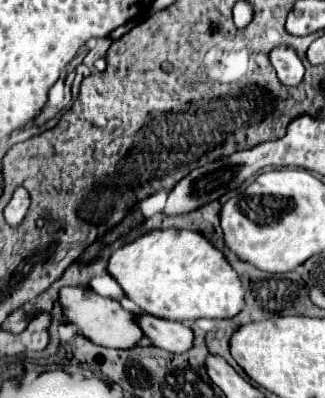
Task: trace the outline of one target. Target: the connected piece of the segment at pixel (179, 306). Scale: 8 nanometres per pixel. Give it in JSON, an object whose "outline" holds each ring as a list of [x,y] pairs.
{"outline":[[[149,231],[113,249],[107,271],[141,311],[155,317],[171,321],[195,321],[201,317],[227,319],[243,309],[243,285],[239,285],[239,277],[227,265],[221,251],[195,231]]]}

